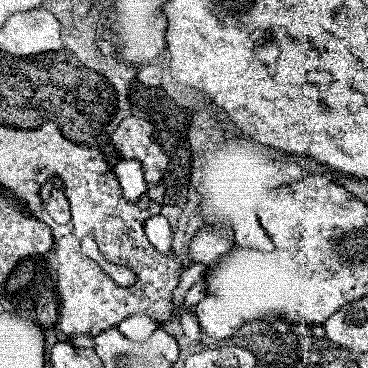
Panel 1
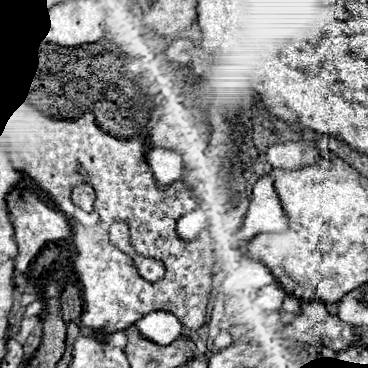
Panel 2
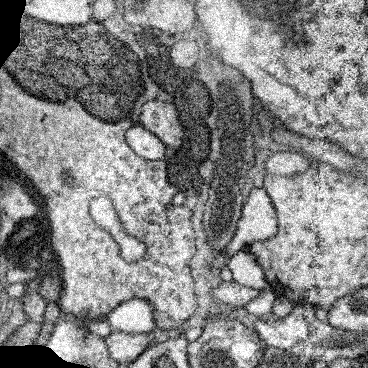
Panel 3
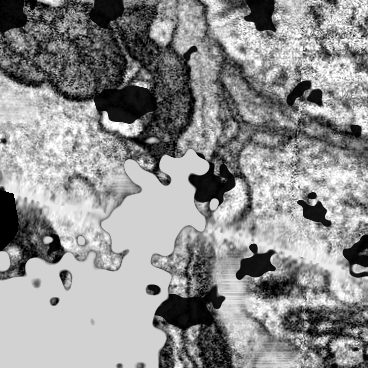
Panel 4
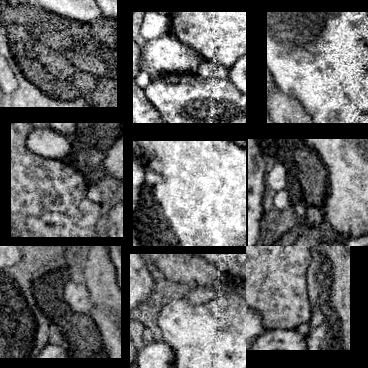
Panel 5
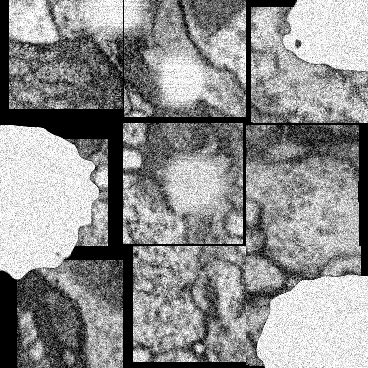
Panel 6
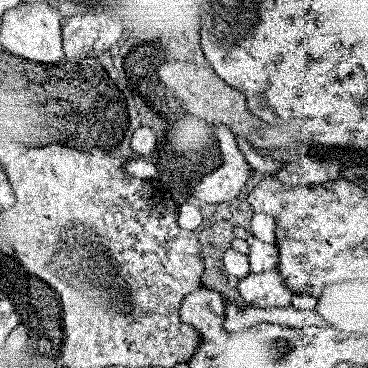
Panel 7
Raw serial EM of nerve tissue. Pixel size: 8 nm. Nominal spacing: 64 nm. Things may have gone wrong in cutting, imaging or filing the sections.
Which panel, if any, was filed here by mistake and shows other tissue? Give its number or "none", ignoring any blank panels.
none

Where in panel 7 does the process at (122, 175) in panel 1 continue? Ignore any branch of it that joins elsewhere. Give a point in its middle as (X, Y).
(143, 169)

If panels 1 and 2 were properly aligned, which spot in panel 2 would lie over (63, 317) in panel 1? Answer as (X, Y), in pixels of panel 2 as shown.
(88, 307)

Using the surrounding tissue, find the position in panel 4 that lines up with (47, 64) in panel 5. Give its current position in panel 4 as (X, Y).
(16, 50)

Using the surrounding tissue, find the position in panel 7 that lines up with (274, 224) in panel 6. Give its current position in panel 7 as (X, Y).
(285, 242)

